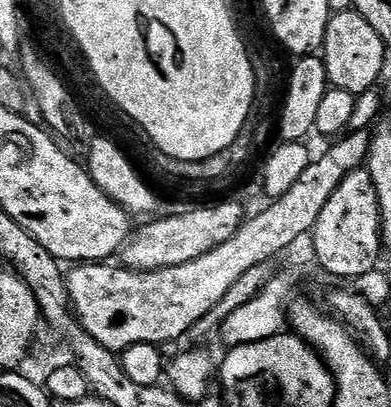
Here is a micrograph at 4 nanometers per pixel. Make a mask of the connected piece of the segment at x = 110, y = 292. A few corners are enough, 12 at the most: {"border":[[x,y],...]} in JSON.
{"border":[[369,131],[331,143],[288,194],[184,266],[82,262],[66,285],[115,354],[166,346],[243,274],[313,233]]}

